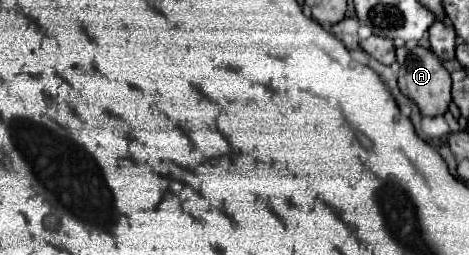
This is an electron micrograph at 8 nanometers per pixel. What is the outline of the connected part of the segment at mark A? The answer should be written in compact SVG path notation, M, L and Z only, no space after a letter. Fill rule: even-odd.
M400 47L396 49L396 57L400 63L400 71L398 71L398 87L400 91L412 99L422 115L444 115L448 109L448 103L452 101L450 97L450 73L442 67L442 63L438 61L438 57L424 47Z

